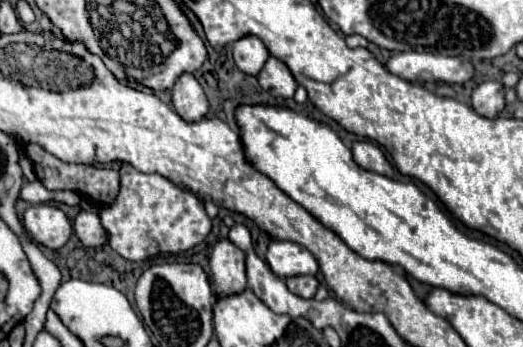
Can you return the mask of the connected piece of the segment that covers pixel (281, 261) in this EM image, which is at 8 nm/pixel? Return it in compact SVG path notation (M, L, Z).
M288 240L270 242L266 262L268 262L270 270L280 278L298 276L298 274L314 276L320 270L316 258L304 246L300 246L296 242L288 242Z

